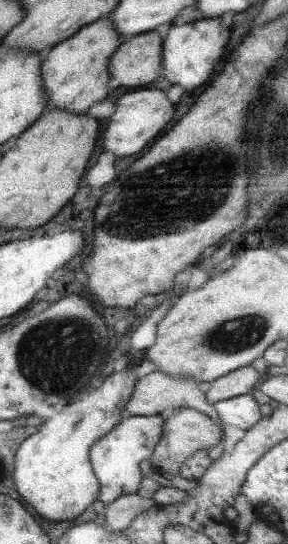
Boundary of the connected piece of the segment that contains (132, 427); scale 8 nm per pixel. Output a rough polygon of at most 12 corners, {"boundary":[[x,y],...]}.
{"boundary":[[125,413],[91,446],[99,501],[135,494],[162,438],[157,415]]}

